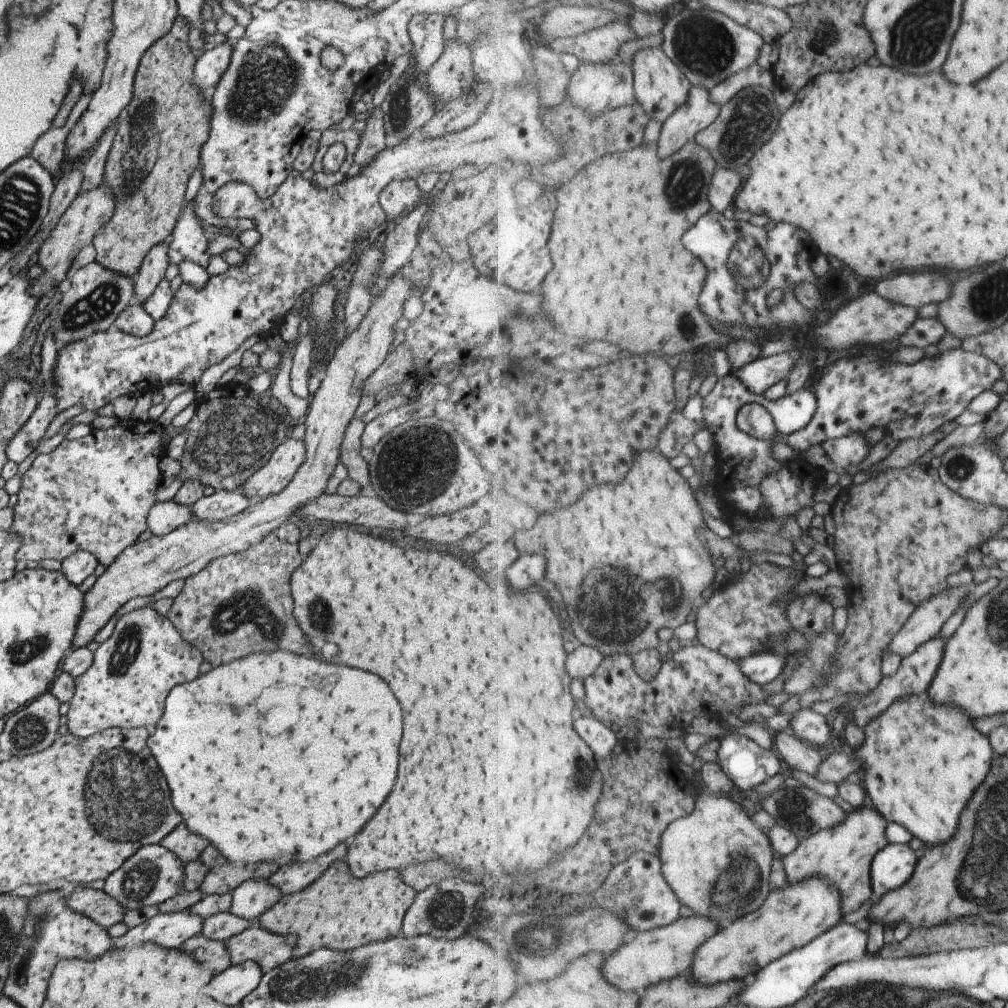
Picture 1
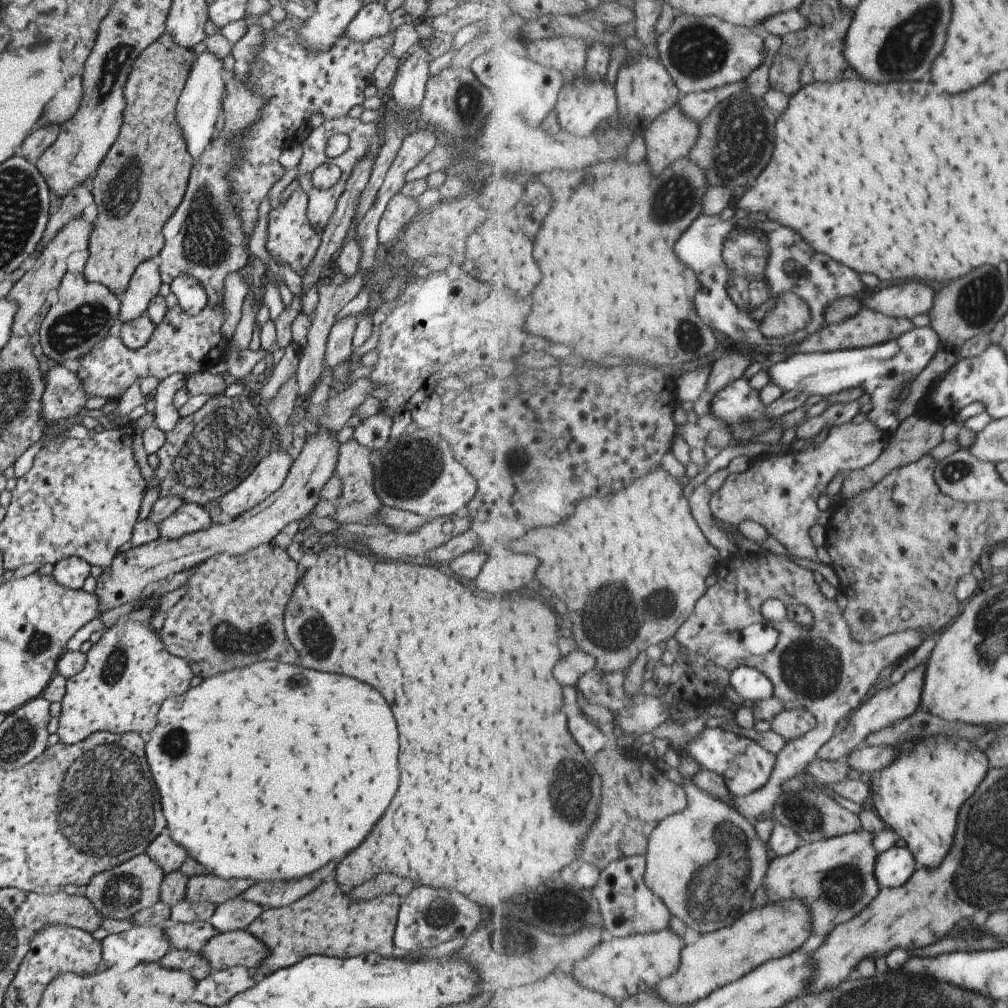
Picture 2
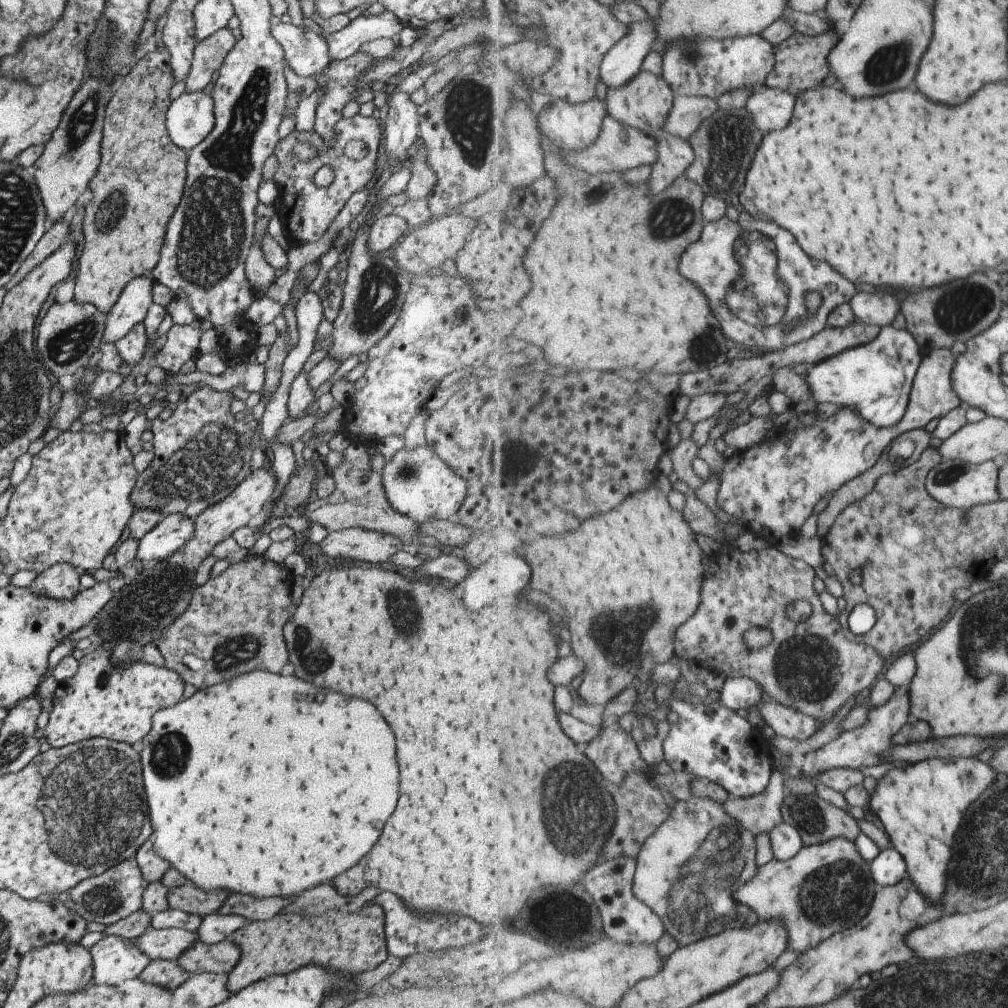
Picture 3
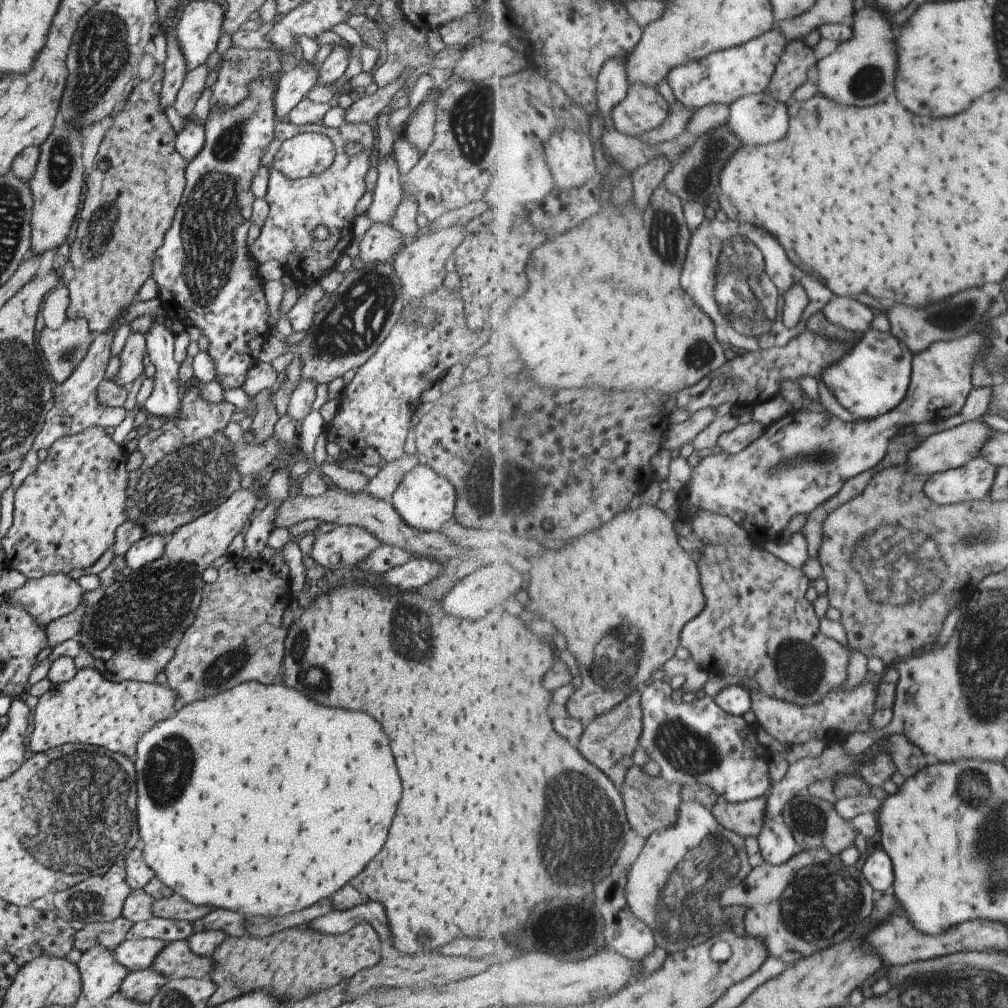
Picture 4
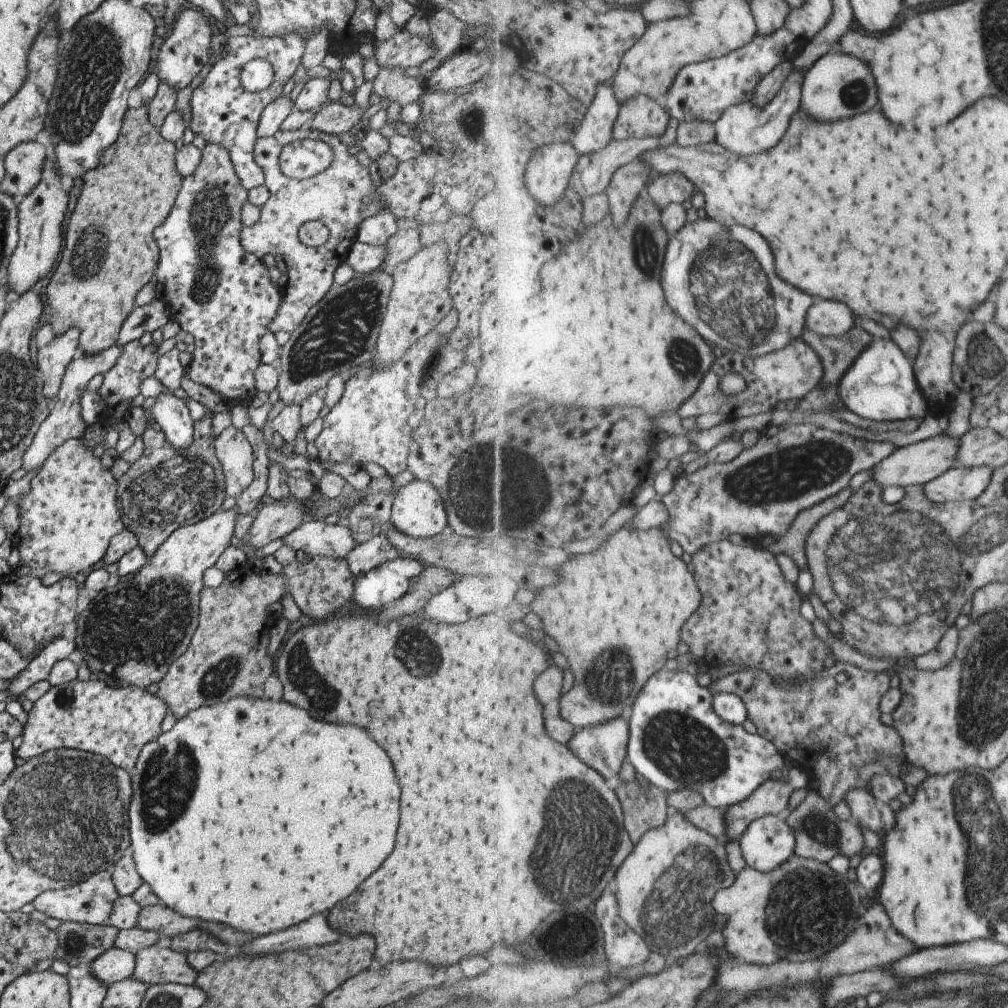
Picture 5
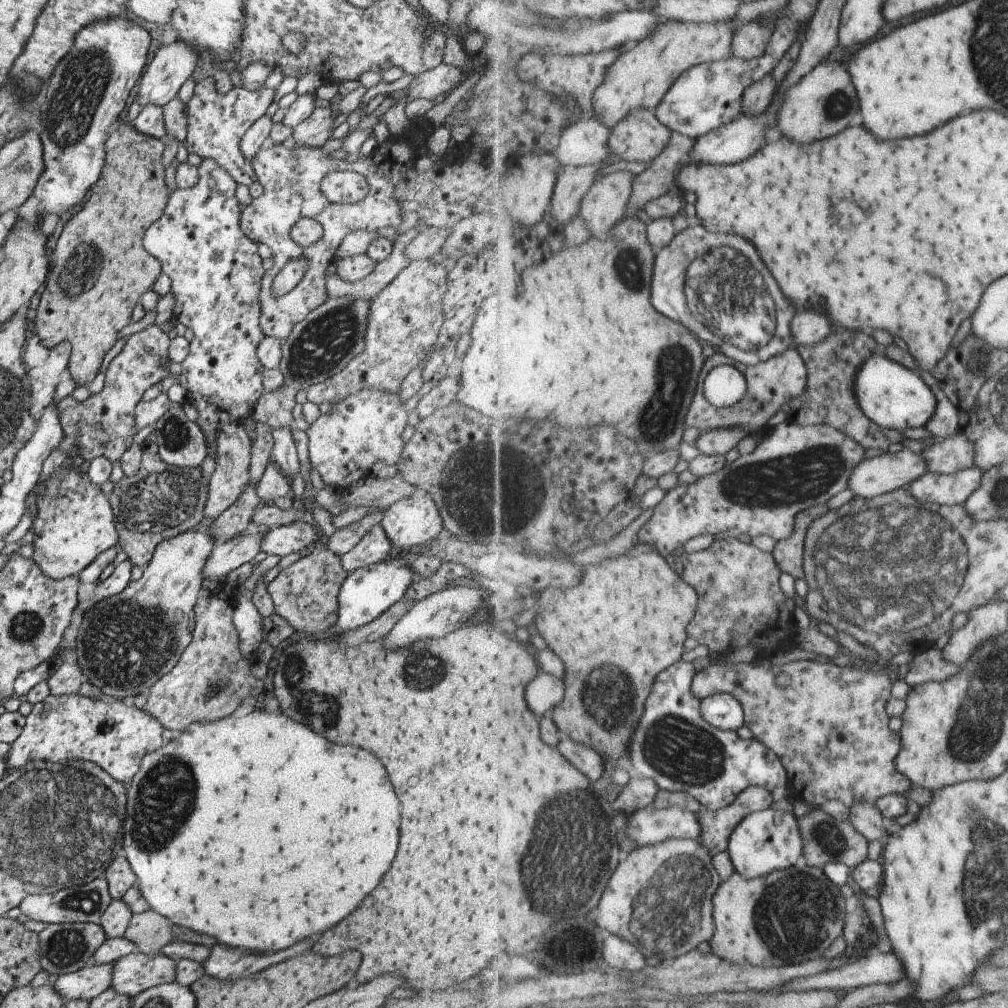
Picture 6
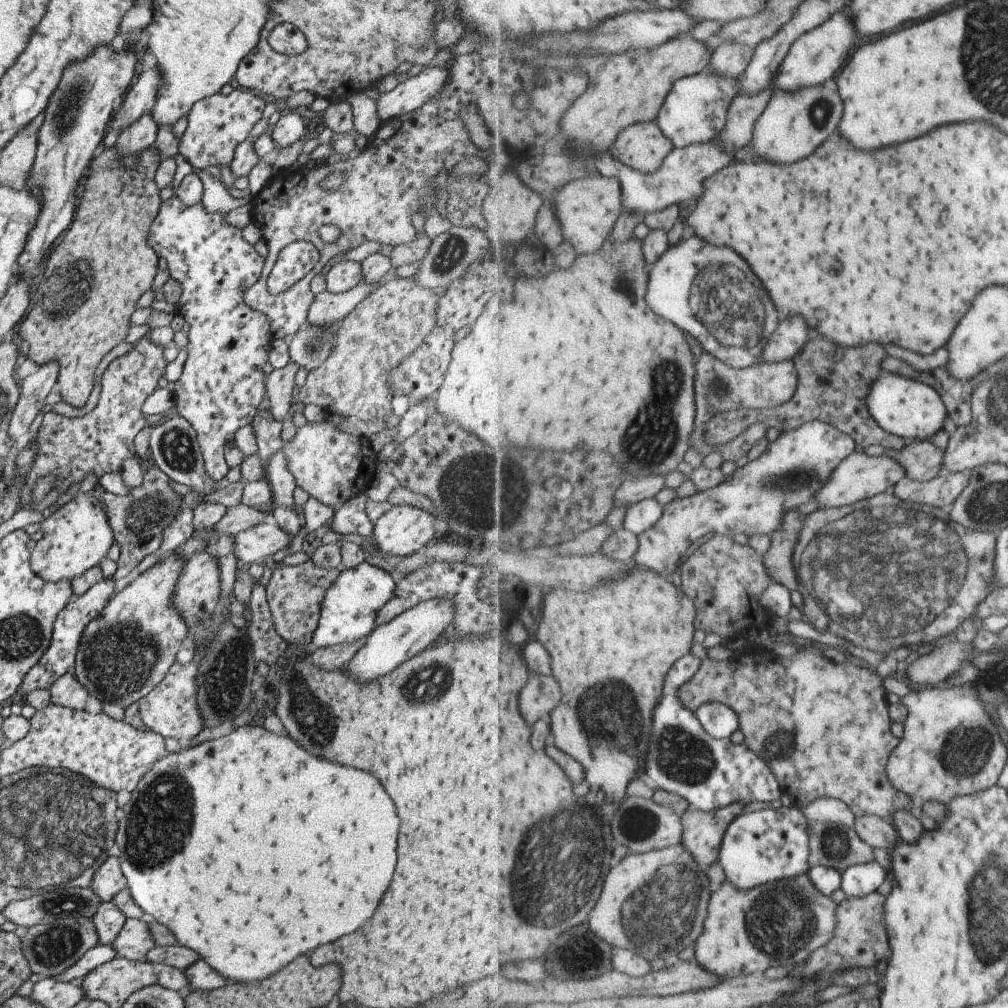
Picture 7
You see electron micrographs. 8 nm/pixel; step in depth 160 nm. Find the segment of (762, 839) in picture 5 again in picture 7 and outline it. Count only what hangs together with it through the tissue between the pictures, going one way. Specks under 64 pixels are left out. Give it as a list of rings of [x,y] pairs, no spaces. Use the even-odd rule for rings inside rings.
[[[795,804],[740,814],[724,835],[718,861],[723,865],[728,880],[746,891],[776,880],[809,874],[811,866],[808,828],[808,818],[801,806]]]

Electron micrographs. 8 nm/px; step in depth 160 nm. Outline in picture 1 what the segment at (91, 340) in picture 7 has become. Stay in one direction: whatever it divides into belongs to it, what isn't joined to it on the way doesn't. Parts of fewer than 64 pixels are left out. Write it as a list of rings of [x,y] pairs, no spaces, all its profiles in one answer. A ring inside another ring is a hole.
[[[176,15],[169,32],[158,38],[141,55],[134,74],[132,97],[120,117],[104,164],[104,180],[101,184],[113,190],[117,202],[113,216],[92,238],[92,245],[96,250],[94,260],[109,270],[131,278],[134,278],[140,262],[151,247],[169,239],[184,204],[184,192],[189,177],[199,166],[200,148],[207,140],[210,119],[213,116],[213,106],[206,101],[202,92],[194,87],[192,81],[196,58],[193,58],[187,48],[189,25],[186,18]],[[155,134],[157,149],[146,152],[144,141]]]

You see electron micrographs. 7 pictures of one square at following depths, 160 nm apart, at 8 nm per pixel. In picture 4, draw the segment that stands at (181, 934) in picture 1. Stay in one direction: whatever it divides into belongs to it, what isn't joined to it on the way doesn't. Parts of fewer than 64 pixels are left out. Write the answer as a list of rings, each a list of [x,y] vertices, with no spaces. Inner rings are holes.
[[[99,943],[91,945],[86,951],[81,953],[76,967],[82,980],[81,995],[92,1005],[96,1005],[98,1002],[109,998],[113,993],[119,992],[120,982],[128,973],[127,968],[113,958],[112,952]]]

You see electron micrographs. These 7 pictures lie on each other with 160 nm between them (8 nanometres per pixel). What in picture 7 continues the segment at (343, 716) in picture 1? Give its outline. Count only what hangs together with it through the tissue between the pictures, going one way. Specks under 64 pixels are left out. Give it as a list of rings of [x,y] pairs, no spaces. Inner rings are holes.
[[[240,724],[229,734],[212,738],[179,752],[165,753],[158,758],[130,792],[130,798],[122,806],[113,842],[119,850],[117,858],[126,880],[126,889],[145,918],[153,918],[166,926],[176,938],[177,944],[199,952],[215,972],[231,982],[253,982],[273,974],[295,956],[313,950],[319,944],[327,944],[343,934],[357,930],[375,910],[379,898],[389,886],[395,866],[395,838],[397,838],[397,814],[391,798],[381,784],[369,772],[345,768],[325,760],[309,756],[297,742],[285,734],[267,732],[261,726]]]

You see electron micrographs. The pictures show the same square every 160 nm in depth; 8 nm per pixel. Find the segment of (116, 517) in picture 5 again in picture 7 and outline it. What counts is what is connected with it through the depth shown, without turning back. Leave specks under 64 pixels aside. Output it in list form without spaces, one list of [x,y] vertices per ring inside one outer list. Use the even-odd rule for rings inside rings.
[[[90,491],[77,493],[69,502],[59,506],[40,522],[42,536],[35,541],[28,561],[32,571],[45,582],[70,581],[94,567],[106,556],[114,541],[102,504]]]

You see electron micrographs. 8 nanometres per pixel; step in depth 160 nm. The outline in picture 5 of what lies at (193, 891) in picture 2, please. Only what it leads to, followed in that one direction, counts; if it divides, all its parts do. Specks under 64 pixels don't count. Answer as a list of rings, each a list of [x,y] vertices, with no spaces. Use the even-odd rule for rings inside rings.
[[[160,902],[143,907],[136,918],[135,927],[157,931],[162,942],[166,942],[176,934],[186,933],[191,928],[197,928],[199,921],[201,920],[181,916],[177,911]]]

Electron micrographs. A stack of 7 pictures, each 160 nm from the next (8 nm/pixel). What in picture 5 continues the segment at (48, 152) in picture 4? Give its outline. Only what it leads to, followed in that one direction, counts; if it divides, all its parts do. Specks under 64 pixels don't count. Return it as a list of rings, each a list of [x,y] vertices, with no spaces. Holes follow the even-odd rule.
[[[52,158],[44,160],[39,182],[23,197],[17,207],[18,243],[8,259],[5,285],[18,296],[43,278],[60,252],[61,224],[67,210],[68,194],[61,187],[60,172]]]

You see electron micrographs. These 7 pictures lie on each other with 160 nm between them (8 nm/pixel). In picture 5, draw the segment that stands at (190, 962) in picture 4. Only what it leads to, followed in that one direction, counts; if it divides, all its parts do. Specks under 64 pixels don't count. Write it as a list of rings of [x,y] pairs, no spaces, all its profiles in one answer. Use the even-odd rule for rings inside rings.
[[[165,942],[151,945],[135,954],[134,979],[147,983],[179,983],[193,985],[196,970],[189,966],[184,952],[174,951]]]

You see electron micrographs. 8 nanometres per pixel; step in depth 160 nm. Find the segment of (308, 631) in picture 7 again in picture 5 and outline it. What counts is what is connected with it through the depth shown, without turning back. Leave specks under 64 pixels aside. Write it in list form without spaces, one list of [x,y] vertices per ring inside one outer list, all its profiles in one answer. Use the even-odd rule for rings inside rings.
[[[314,556],[309,561],[286,564],[277,574],[259,570],[230,570],[225,572],[221,584],[217,588],[202,587],[198,602],[198,623],[191,635],[187,648],[171,664],[165,676],[157,683],[155,692],[165,701],[166,713],[172,712],[180,719],[190,710],[225,702],[232,696],[263,696],[263,682],[273,672],[272,658],[267,655],[268,631],[273,626],[273,618],[267,608],[275,602],[280,602],[284,592],[288,592],[305,616],[323,618],[336,614],[345,602],[349,602],[354,591],[353,578],[346,559],[330,559],[329,557]]]

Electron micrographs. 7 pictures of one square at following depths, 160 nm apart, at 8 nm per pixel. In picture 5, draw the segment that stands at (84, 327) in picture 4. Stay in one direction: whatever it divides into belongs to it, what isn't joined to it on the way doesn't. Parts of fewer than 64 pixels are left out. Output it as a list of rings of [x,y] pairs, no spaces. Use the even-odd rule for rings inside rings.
[[[68,328],[55,335],[45,346],[33,350],[34,361],[42,382],[42,393],[53,401],[57,394],[66,366],[77,354],[80,330]]]

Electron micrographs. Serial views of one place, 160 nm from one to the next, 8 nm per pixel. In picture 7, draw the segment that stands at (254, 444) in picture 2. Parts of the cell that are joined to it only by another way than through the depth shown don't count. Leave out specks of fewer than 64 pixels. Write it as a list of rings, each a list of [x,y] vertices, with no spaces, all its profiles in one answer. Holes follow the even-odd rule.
[[[150,462],[149,468],[142,473],[141,484],[135,488],[131,487],[121,496],[103,492],[102,504],[106,508],[106,519],[120,550],[115,572],[111,576],[114,581],[125,578],[147,554],[153,554],[159,548],[163,529],[173,522],[173,516],[183,503],[181,495],[171,489],[169,481],[168,476]]]

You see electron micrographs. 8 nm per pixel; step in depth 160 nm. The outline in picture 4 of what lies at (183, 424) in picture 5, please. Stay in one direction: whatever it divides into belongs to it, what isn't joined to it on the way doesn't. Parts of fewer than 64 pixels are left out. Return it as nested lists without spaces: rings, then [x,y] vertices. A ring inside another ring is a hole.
[[[163,322],[153,323],[144,334],[146,353],[155,368],[152,376],[152,390],[141,409],[147,415],[155,415],[163,421],[178,415],[177,367],[174,359],[174,334],[163,326]]]

